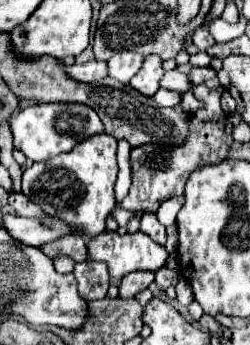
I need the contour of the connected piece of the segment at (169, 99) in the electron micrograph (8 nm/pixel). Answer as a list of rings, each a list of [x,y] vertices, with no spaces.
[[[160,89],[160,91],[156,91],[154,99],[156,99],[156,103],[162,105],[162,107],[174,107],[174,105],[180,103],[180,93],[168,91],[168,89]]]

